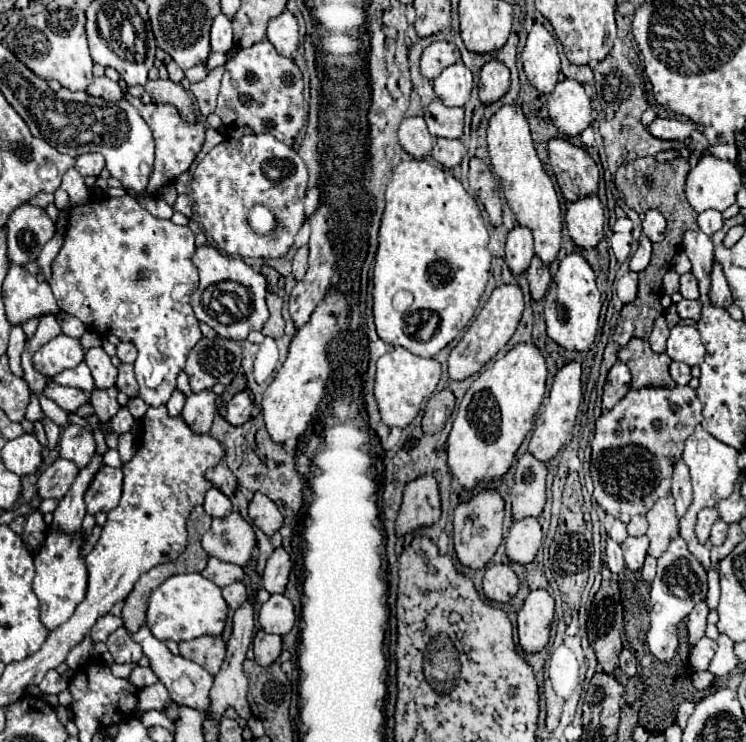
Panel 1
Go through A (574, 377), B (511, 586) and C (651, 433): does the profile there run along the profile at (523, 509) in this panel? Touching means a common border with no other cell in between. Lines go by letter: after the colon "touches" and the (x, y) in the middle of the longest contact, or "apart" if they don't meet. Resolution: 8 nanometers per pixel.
A: touches (536, 458)
B: apart
C: apart

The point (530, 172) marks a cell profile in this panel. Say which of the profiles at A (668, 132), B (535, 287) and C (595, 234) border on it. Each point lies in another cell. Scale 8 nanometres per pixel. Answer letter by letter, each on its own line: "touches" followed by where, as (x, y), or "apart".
A: apart
B: touches (541, 260)
C: touches (563, 218)

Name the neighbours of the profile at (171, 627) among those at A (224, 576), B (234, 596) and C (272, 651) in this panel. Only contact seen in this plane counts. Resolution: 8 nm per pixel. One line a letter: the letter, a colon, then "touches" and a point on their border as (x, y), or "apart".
A: touches (211, 580)
B: touches (224, 597)
C: apart

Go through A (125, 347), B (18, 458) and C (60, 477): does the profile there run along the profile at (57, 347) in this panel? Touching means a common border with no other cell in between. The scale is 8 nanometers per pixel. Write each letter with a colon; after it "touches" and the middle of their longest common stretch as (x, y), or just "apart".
A: apart
B: apart
C: apart

